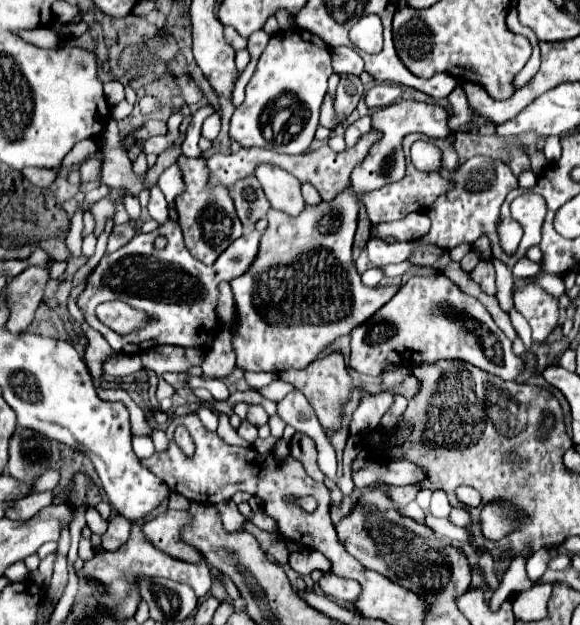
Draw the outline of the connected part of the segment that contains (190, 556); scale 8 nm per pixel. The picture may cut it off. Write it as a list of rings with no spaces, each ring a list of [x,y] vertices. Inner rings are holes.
[[[167,511],[167,513],[153,517],[151,521],[145,521],[141,529],[143,529],[145,539],[153,543],[153,547],[157,547],[159,551],[179,561],[199,563],[201,555],[195,553],[193,547],[185,545],[179,537],[179,529],[187,523],[187,519],[189,519],[187,511]]]

